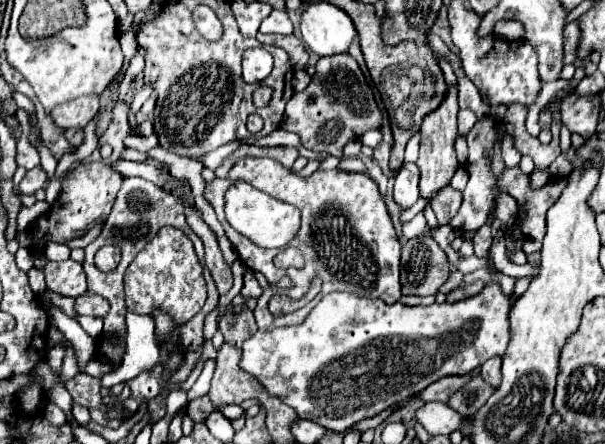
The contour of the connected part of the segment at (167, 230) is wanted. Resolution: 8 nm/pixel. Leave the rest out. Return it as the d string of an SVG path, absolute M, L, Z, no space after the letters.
M162 227L162 231L158 231L158 235L128 265L124 273L124 289L126 307L134 313L150 315L152 307L164 307L178 323L192 319L206 301L206 281L194 245L186 233L176 227Z

